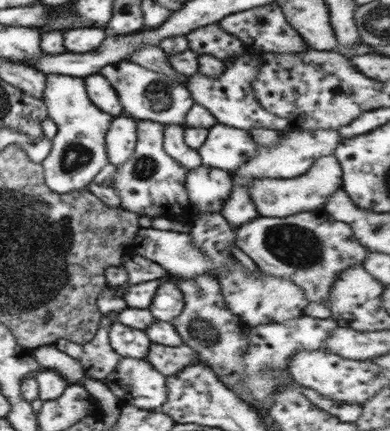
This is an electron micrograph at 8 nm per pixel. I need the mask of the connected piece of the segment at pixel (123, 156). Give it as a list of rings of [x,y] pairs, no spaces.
[[[114,117],[105,137],[110,164],[121,165],[134,153],[137,144],[137,121],[130,117]]]

